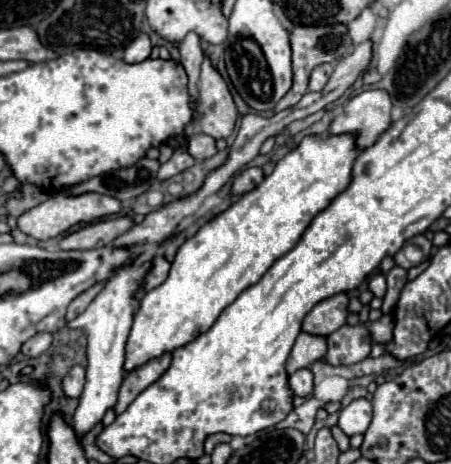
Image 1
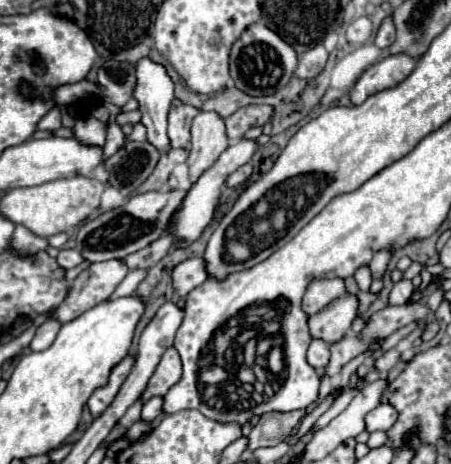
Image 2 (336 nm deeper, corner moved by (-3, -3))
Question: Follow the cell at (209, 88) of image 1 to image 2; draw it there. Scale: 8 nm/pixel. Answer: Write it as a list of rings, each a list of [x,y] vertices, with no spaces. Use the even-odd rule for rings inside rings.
[[[199,111],[191,125],[191,151],[187,157],[189,179],[195,183],[227,149],[223,119],[213,111]]]

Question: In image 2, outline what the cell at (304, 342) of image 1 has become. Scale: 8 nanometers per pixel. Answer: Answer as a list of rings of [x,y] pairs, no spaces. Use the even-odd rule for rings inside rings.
[[[345,293],[343,297],[331,301],[331,305],[309,317],[309,331],[313,337],[335,343],[349,331],[353,319],[357,317],[357,311],[359,299],[351,293]]]

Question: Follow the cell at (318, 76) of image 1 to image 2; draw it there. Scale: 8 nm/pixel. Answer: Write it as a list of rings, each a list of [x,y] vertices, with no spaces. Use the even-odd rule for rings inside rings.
[[[315,45],[313,49],[305,51],[299,57],[295,75],[301,77],[301,79],[313,79],[313,77],[317,77],[323,71],[323,67],[325,67],[327,57],[329,57],[329,53],[325,51],[325,47],[323,45]]]

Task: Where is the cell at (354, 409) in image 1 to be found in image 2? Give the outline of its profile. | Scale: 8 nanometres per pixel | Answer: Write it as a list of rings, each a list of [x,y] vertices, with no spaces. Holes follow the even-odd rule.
[[[383,403],[379,407],[375,407],[371,413],[367,413],[365,417],[365,425],[367,425],[367,431],[387,431],[395,421],[397,421],[397,413],[395,413],[395,407],[389,405],[389,403]]]

